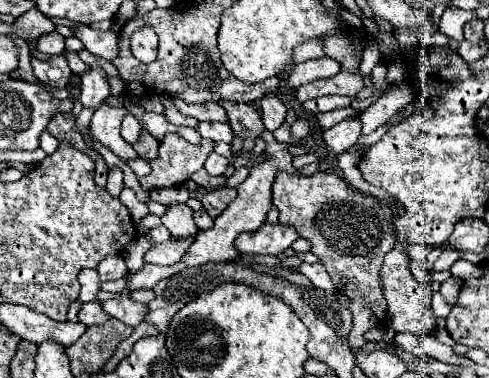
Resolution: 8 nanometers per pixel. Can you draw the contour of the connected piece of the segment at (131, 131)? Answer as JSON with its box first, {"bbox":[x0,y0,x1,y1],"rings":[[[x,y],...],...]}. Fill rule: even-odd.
{"bbox":[121,114,141,144],"rings":[[[127,114],[123,120],[123,128],[121,128],[121,136],[125,138],[125,142],[133,144],[137,142],[137,138],[141,136],[141,124],[133,118],[133,114]]]}

